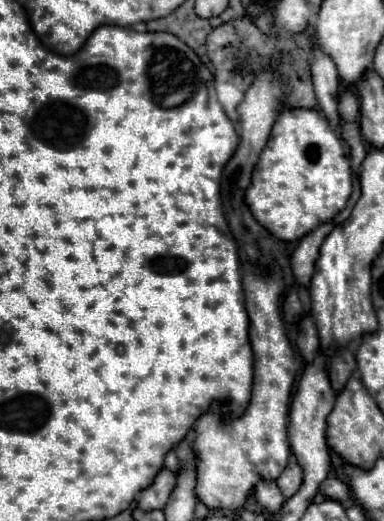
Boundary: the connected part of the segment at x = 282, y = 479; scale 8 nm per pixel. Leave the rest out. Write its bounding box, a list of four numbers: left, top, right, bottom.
[277,460,303,498]

